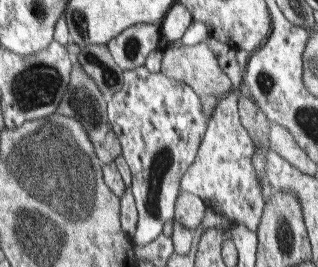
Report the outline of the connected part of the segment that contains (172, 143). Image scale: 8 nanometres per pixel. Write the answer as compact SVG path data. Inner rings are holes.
M145 66L123 71L121 89L107 100L107 115L121 144L121 152L132 175L131 191L137 206L137 225L132 241L140 248L151 247L162 234L168 220L175 218L176 199L185 170L195 161L197 150L207 129L202 100L185 82L165 74L153 73Z

